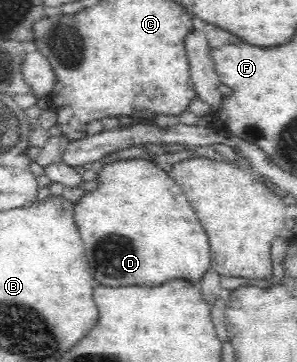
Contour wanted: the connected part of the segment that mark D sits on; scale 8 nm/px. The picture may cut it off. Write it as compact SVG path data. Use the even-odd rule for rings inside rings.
M130 158L105 164L99 169L97 178L99 186L92 192L86 192L78 202L74 204L74 221L76 222L80 238L84 243L84 256L89 272L95 282L109 286L109 288L119 288L119 286L142 286L142 288L155 288L161 286L167 281L174 279L186 280L197 285L205 272L211 271L211 246L209 238L203 225L195 218L195 213L187 197L183 194L179 185L169 177L168 172L158 168L153 162L145 159Z

